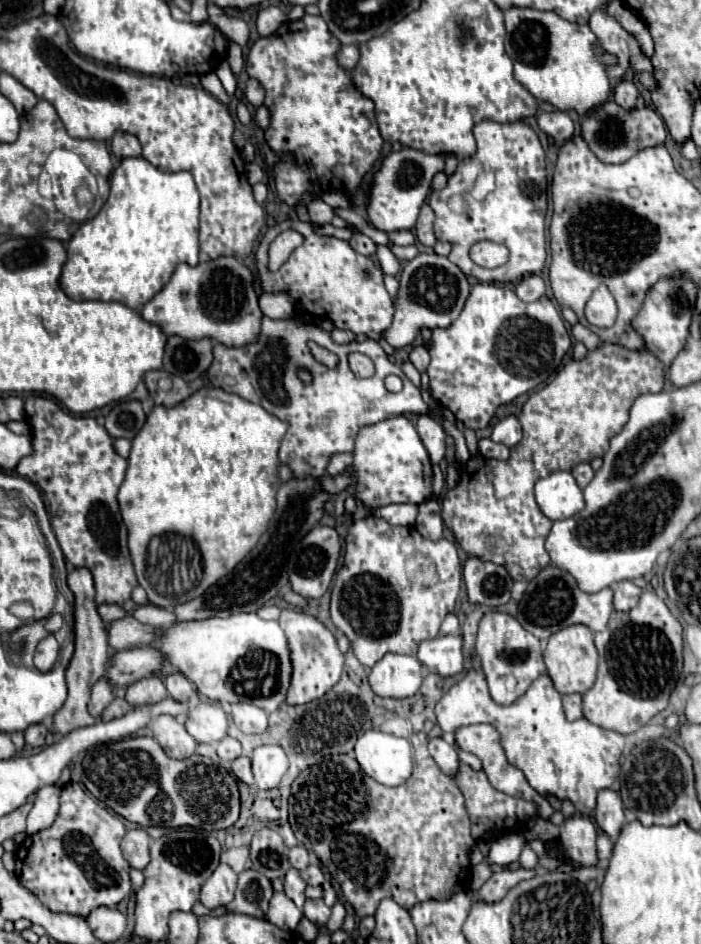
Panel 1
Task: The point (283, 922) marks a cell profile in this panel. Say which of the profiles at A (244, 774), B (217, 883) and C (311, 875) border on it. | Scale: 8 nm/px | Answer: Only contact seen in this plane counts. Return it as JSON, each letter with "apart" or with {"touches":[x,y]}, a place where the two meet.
{"A":"apart","B":"apart","C":"apart"}

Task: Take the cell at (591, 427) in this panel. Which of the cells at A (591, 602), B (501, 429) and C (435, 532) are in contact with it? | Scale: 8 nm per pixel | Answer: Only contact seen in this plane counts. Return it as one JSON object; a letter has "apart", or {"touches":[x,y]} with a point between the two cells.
{"A":{"touches":[539,572]},"B":{"touches":[521,431]},"C":{"touches":[441,514]}}

